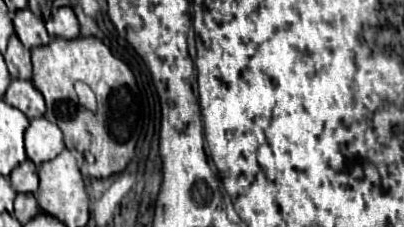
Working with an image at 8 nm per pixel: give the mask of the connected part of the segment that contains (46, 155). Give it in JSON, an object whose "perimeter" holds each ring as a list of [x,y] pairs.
{"perimeter":[[[47,118],[31,120],[25,132],[25,152],[29,160],[39,166],[41,162],[53,160],[63,148],[63,134],[57,124],[51,124]]]}

